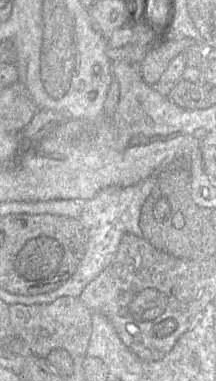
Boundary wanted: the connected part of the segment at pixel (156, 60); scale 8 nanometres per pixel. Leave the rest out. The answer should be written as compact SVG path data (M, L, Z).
M175 36L167 43L149 49L146 56L139 63L143 79L154 86L160 81L161 76L173 58L183 53L189 47L196 45L198 45L197 42L192 38Z

